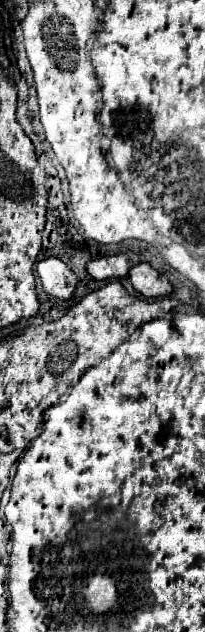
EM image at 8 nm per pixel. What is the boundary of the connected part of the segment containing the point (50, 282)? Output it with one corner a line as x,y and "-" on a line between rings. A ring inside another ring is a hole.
58,258
40,260
36,270
38,270
38,276
44,284
44,290
50,296
56,296
56,298
70,298
72,296
72,292
76,288
76,276
62,260
58,260

